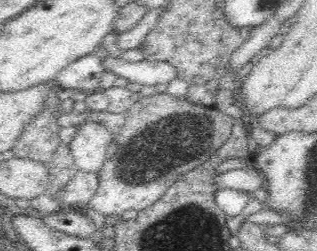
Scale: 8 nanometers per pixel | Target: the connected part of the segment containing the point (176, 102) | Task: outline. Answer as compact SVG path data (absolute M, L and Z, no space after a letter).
M154 93L150 96L136 97L134 103L127 112L112 114L108 111L82 114L67 114L63 112L58 116L58 124L62 128L67 126L77 127L83 122L99 122L111 133L117 144L115 156L104 162L98 172L98 187L86 208L97 210L103 216L121 216L125 210L142 211L150 207L155 201L162 198L165 191L182 175L200 164L206 162L211 155L226 143L231 136L232 126L235 120L218 112L214 106L204 107L193 104L186 97L176 97L169 93Z

